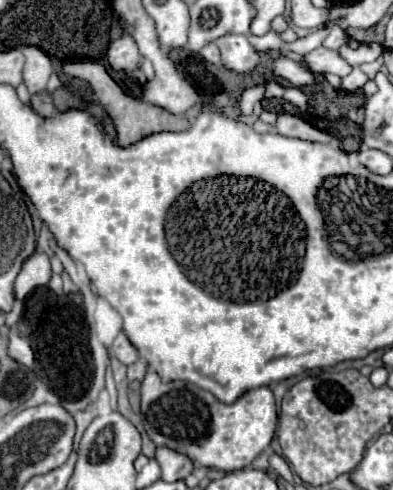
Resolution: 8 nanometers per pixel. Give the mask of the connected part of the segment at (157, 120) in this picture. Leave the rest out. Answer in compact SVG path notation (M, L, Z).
M80 60L80 62L64 62L62 64L62 70L70 76L76 76L76 78L82 78L86 82L90 82L94 94L98 96L98 100L102 102L102 106L106 108L106 112L110 114L110 118L114 120L116 124L116 130L118 130L118 144L120 146L130 146L132 142L138 142L140 138L148 136L148 134L154 134L154 132L164 132L164 130L172 130L172 132L180 132L180 130L186 130L190 124L184 116L176 116L160 106L154 106L154 104L148 104L144 100L136 100L128 94L122 92L122 88L110 78L110 74L106 72L104 64L102 62L96 62L96 60Z

